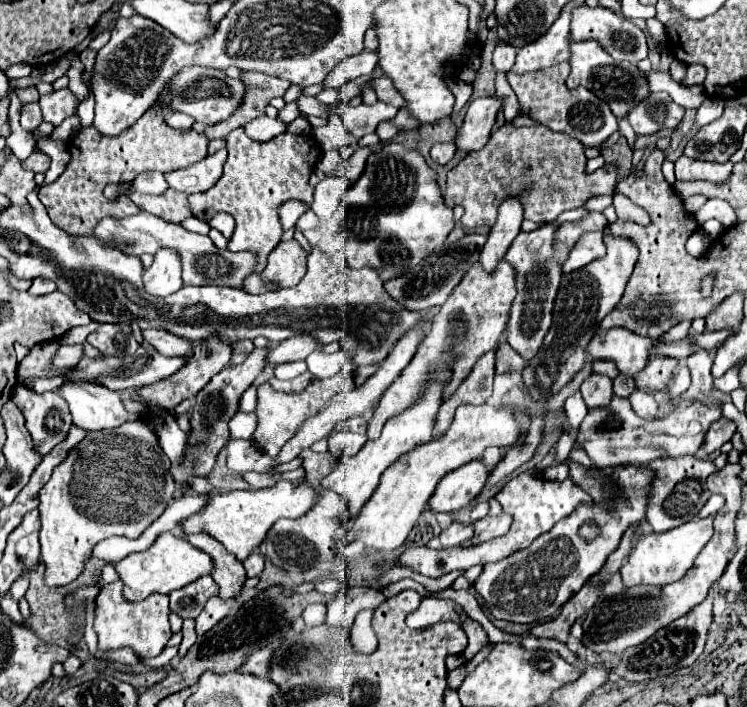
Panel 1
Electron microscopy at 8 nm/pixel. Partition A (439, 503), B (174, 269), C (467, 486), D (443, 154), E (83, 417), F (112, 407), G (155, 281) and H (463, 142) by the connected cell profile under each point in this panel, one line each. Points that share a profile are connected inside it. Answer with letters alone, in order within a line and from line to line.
A C
B G
D
E F
H

